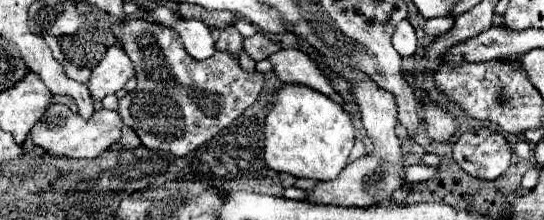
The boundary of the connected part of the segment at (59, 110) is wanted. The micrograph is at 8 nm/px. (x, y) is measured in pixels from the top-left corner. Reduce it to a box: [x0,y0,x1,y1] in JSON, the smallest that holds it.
[29,103,121,159]

